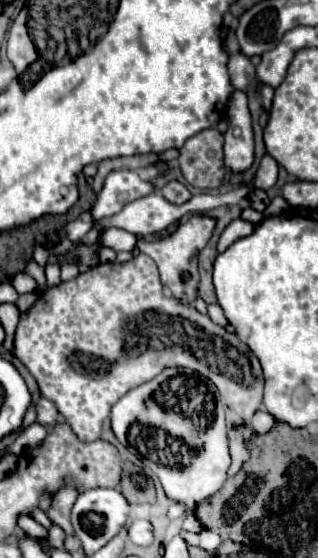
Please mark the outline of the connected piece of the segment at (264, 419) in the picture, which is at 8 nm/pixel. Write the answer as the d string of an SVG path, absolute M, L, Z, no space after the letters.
M263 408L257 410L251 418L251 428L253 428L255 434L267 434L275 424L277 424L277 420Z

